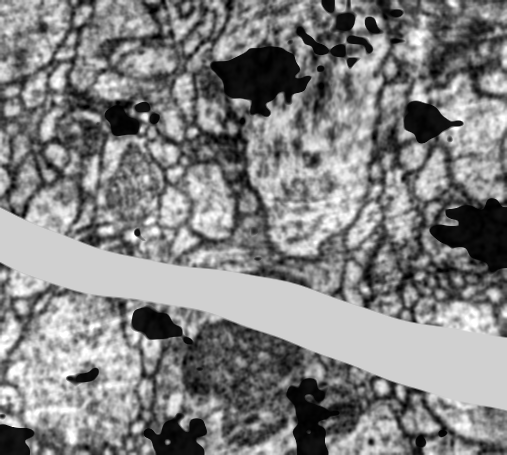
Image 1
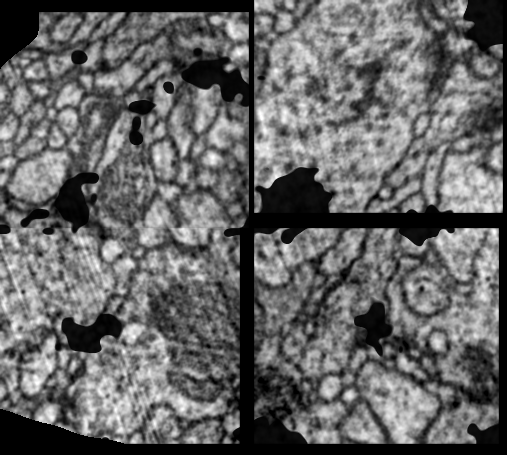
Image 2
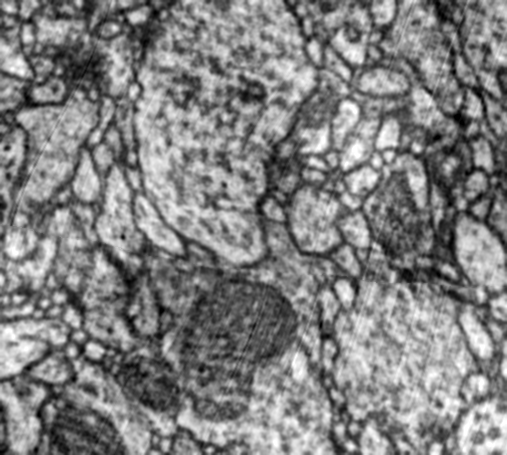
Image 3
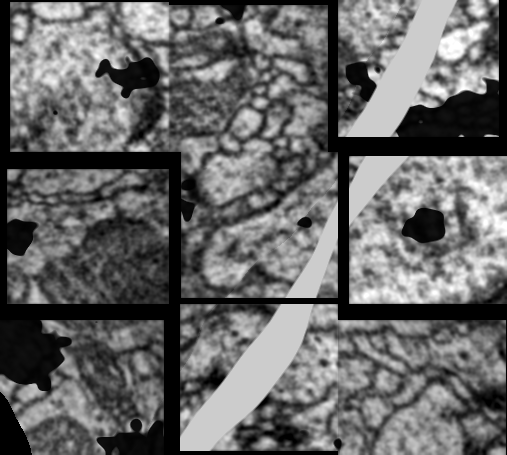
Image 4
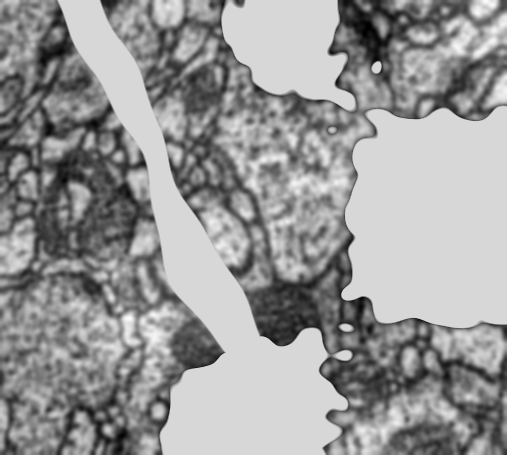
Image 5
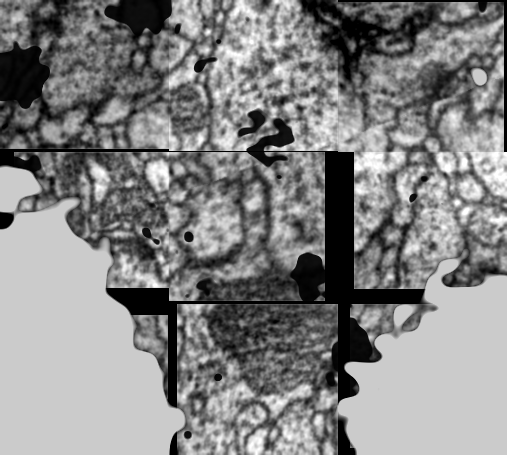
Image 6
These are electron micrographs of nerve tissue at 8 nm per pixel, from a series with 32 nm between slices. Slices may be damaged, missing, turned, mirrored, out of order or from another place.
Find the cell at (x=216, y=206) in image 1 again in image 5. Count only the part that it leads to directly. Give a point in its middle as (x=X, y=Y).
(x=226, y=243)

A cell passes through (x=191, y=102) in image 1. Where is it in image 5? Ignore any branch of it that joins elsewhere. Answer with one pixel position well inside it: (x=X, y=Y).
(x=167, y=116)

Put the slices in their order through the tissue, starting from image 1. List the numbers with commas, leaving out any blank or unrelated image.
1, 3, 2, 4, 6, 5

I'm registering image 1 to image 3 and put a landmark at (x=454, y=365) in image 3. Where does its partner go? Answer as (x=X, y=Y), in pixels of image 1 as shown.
(x=29, y=377)

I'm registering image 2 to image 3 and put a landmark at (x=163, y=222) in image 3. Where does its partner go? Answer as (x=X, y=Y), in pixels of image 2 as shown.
(x=337, y=246)

